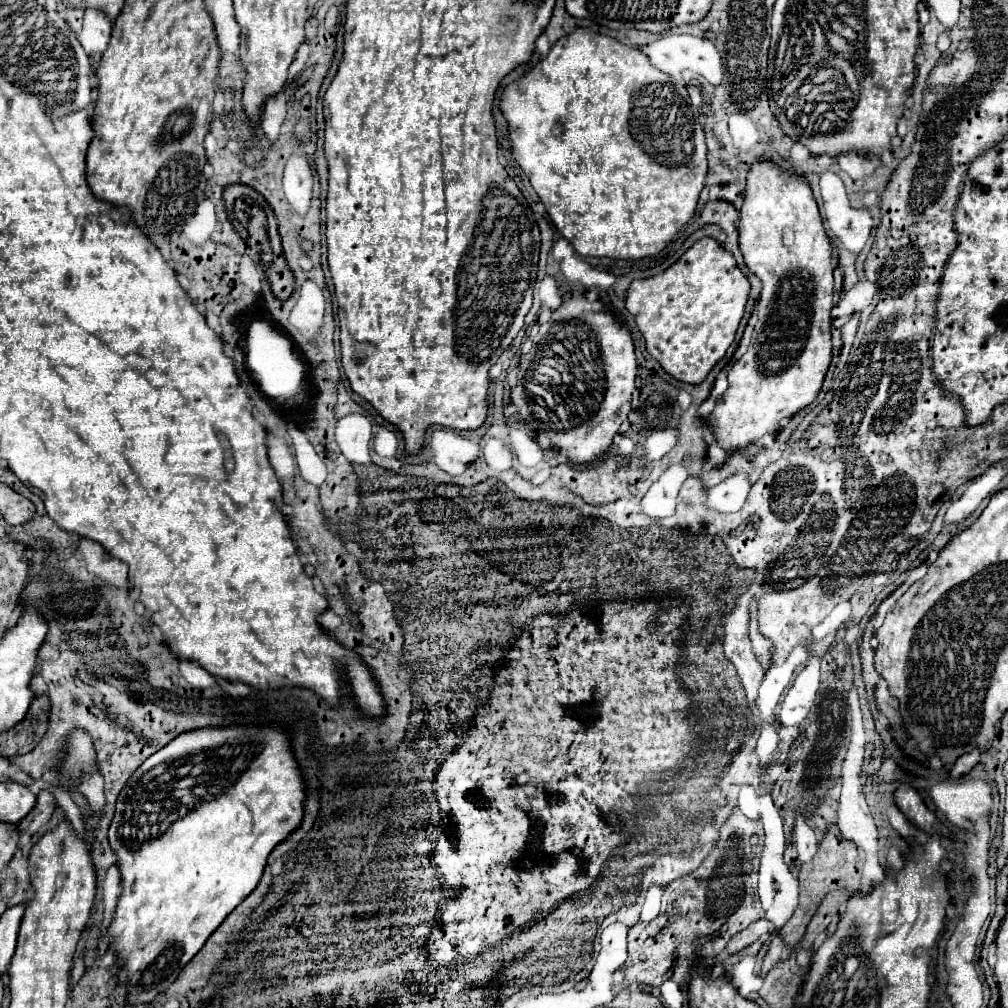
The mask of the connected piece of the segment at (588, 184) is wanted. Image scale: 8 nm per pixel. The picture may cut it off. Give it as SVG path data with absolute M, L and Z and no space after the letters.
M578 28L574 34L560 38L550 54L538 62L524 78L508 84L502 92L500 108L508 122L508 134L512 142L512 154L524 174L528 176L532 188L540 196L546 206L548 216L552 218L558 232L574 246L580 256L608 256L608 258L630 258L638 260L644 256L654 256L666 248L666 244L676 236L676 232L694 216L698 196L706 184L708 162L706 162L706 142L704 142L704 126L702 114L692 106L686 86L678 84L672 76L660 72L648 56L632 46L626 46L610 36L596 34L588 28Z

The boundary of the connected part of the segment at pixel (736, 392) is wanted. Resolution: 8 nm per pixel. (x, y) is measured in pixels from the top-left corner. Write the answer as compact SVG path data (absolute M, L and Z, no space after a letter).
M760 160L748 172L748 186L744 206L740 210L740 250L744 262L762 282L762 294L756 302L758 322L754 326L754 342L746 354L734 362L728 372L728 390L716 400L714 412L708 420L716 444L722 450L734 452L754 444L766 434L778 434L780 420L792 418L808 406L820 392L822 380L830 366L830 310L834 306L834 278L832 278L832 244L824 232L818 204L804 176L786 172L774 162Z

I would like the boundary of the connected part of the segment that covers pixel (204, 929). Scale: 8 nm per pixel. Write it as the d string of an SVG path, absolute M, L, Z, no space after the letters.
M234 726L234 728L200 728L192 730L188 734L176 736L170 744L166 744L162 750L152 754L126 782L122 788L118 802L116 802L116 814L108 830L108 842L118 858L118 870L122 878L122 894L116 904L114 918L110 926L100 934L100 942L106 944L106 950L114 954L116 966L120 970L126 970L126 1000L142 1000L152 1002L160 992L164 992L176 976L182 972L182 968L194 958L194 954L204 946L208 936L222 924L222 920L256 888L262 870L266 866L266 858L272 852L272 848L282 842L302 820L302 802L304 802L304 782L300 778L300 772L296 768L294 756L288 750L288 736L280 728L256 728L256 726Z

